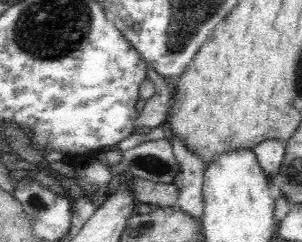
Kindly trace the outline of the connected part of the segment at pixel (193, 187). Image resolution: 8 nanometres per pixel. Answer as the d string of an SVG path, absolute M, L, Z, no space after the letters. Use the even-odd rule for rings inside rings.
M173 135L171 144L180 167L176 179L172 181L172 184L178 188L176 206L200 223L204 215L201 193L204 184L204 162L198 154L190 152L179 137Z

